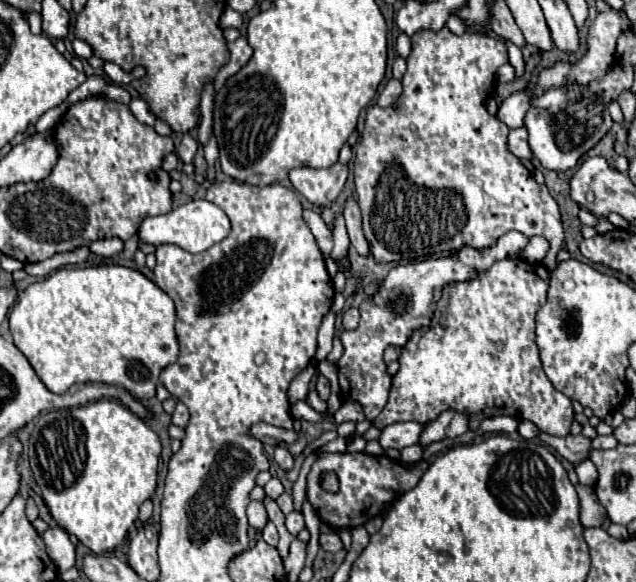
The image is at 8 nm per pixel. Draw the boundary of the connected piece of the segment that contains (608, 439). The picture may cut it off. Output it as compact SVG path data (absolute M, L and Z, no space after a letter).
M598 435L592 440L592 447L594 449L613 449L618 445L618 441L613 435L601 436Z

